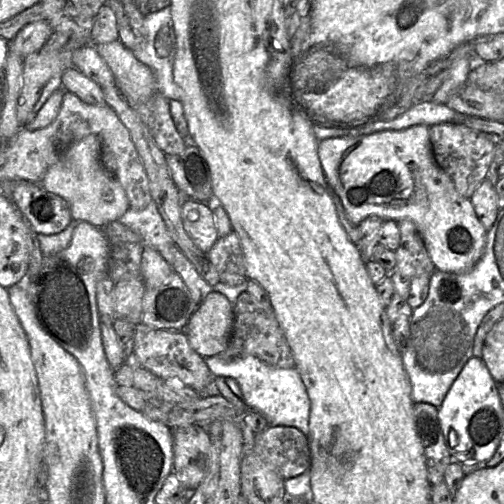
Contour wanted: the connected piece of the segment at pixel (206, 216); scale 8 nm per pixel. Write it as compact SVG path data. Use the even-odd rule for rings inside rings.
M183 198L181 217L189 237L198 248L207 253L220 237L212 205Z

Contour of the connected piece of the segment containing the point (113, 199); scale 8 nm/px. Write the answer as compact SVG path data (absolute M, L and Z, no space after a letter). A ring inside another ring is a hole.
M95 134L87 135L63 149L58 160L47 169L41 180L46 190L58 194L67 201L73 220L87 221L98 227L102 227L109 222L119 219L129 209L129 200L125 190L121 184L104 169L100 157L100 138Z

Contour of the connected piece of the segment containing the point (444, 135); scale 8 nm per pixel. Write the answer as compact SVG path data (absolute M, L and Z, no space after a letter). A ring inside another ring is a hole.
M442 122L429 126L429 137L438 166L451 177L457 192L463 197L470 198L487 178L496 143L484 132L454 122Z

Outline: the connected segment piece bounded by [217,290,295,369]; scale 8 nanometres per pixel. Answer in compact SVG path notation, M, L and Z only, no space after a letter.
M246 290L233 304L233 327L228 346L221 356L227 360L255 356L265 364L281 369L295 368L295 359L270 303L256 300Z

